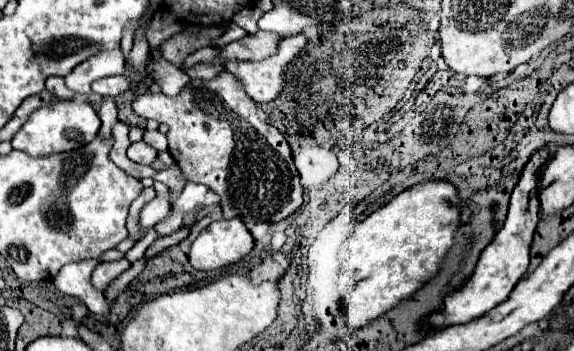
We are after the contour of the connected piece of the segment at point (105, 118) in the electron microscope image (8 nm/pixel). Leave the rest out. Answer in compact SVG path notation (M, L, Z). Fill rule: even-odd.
M102 98L102 102L98 104L98 116L102 120L102 128L100 128L100 136L110 136L110 128L112 124L118 120L116 118L116 104L114 98Z

